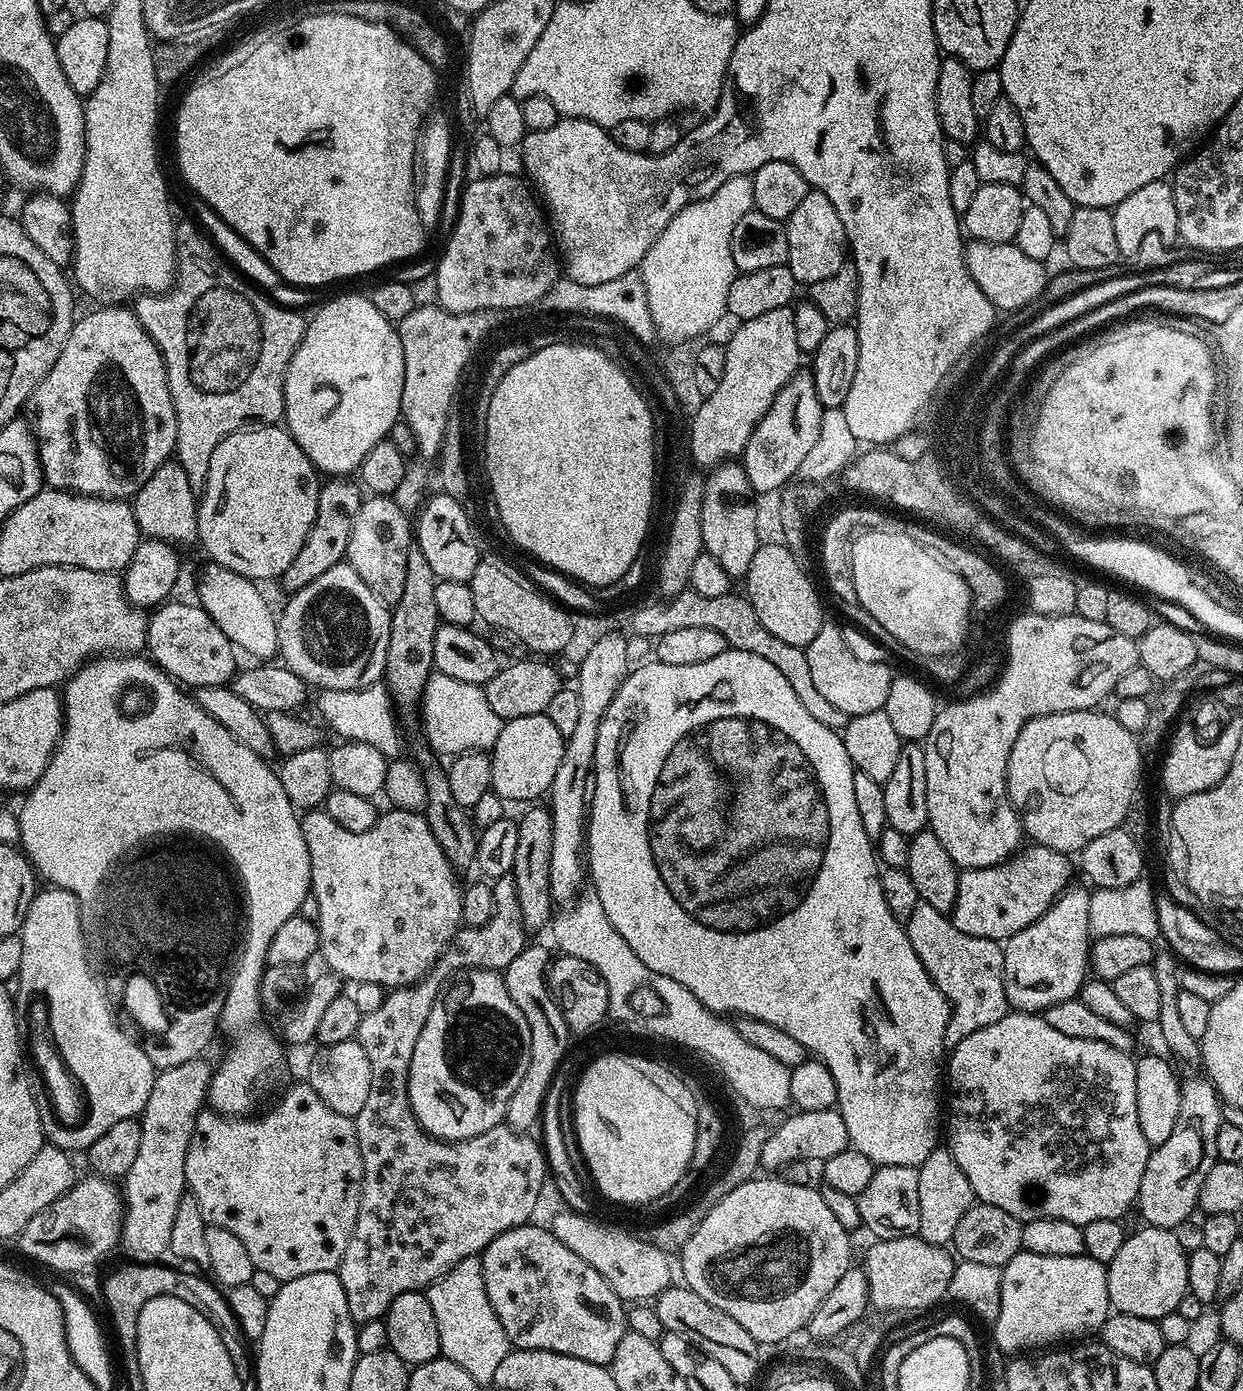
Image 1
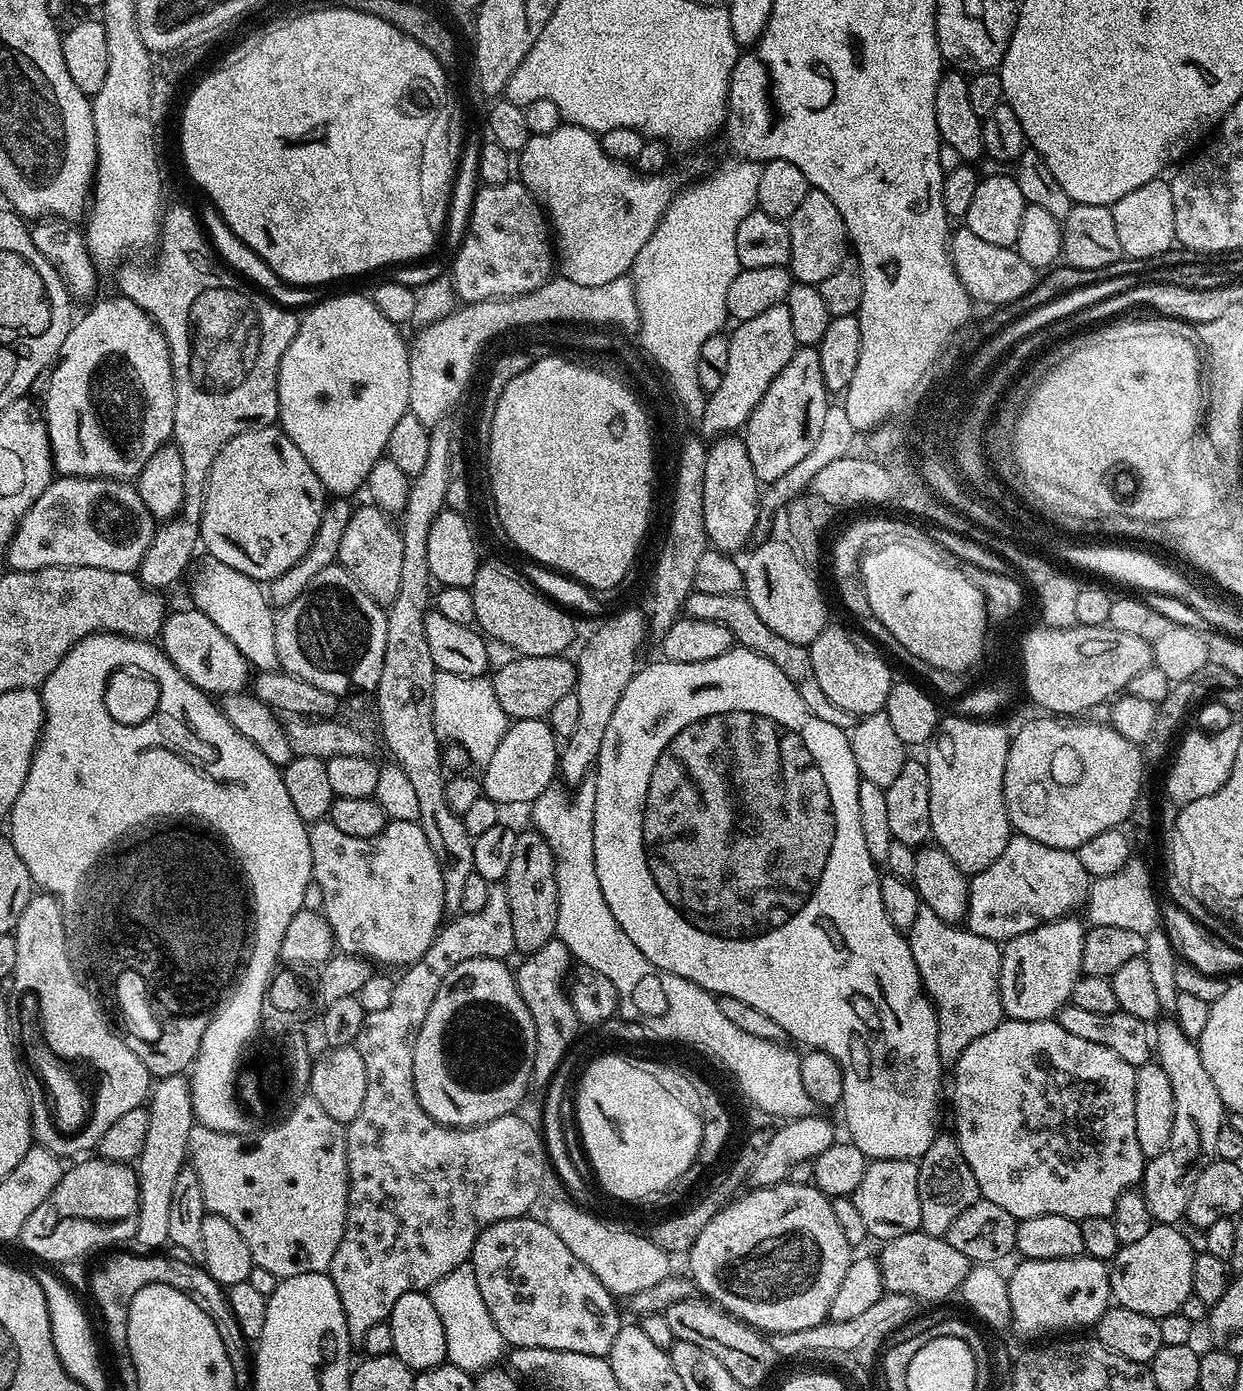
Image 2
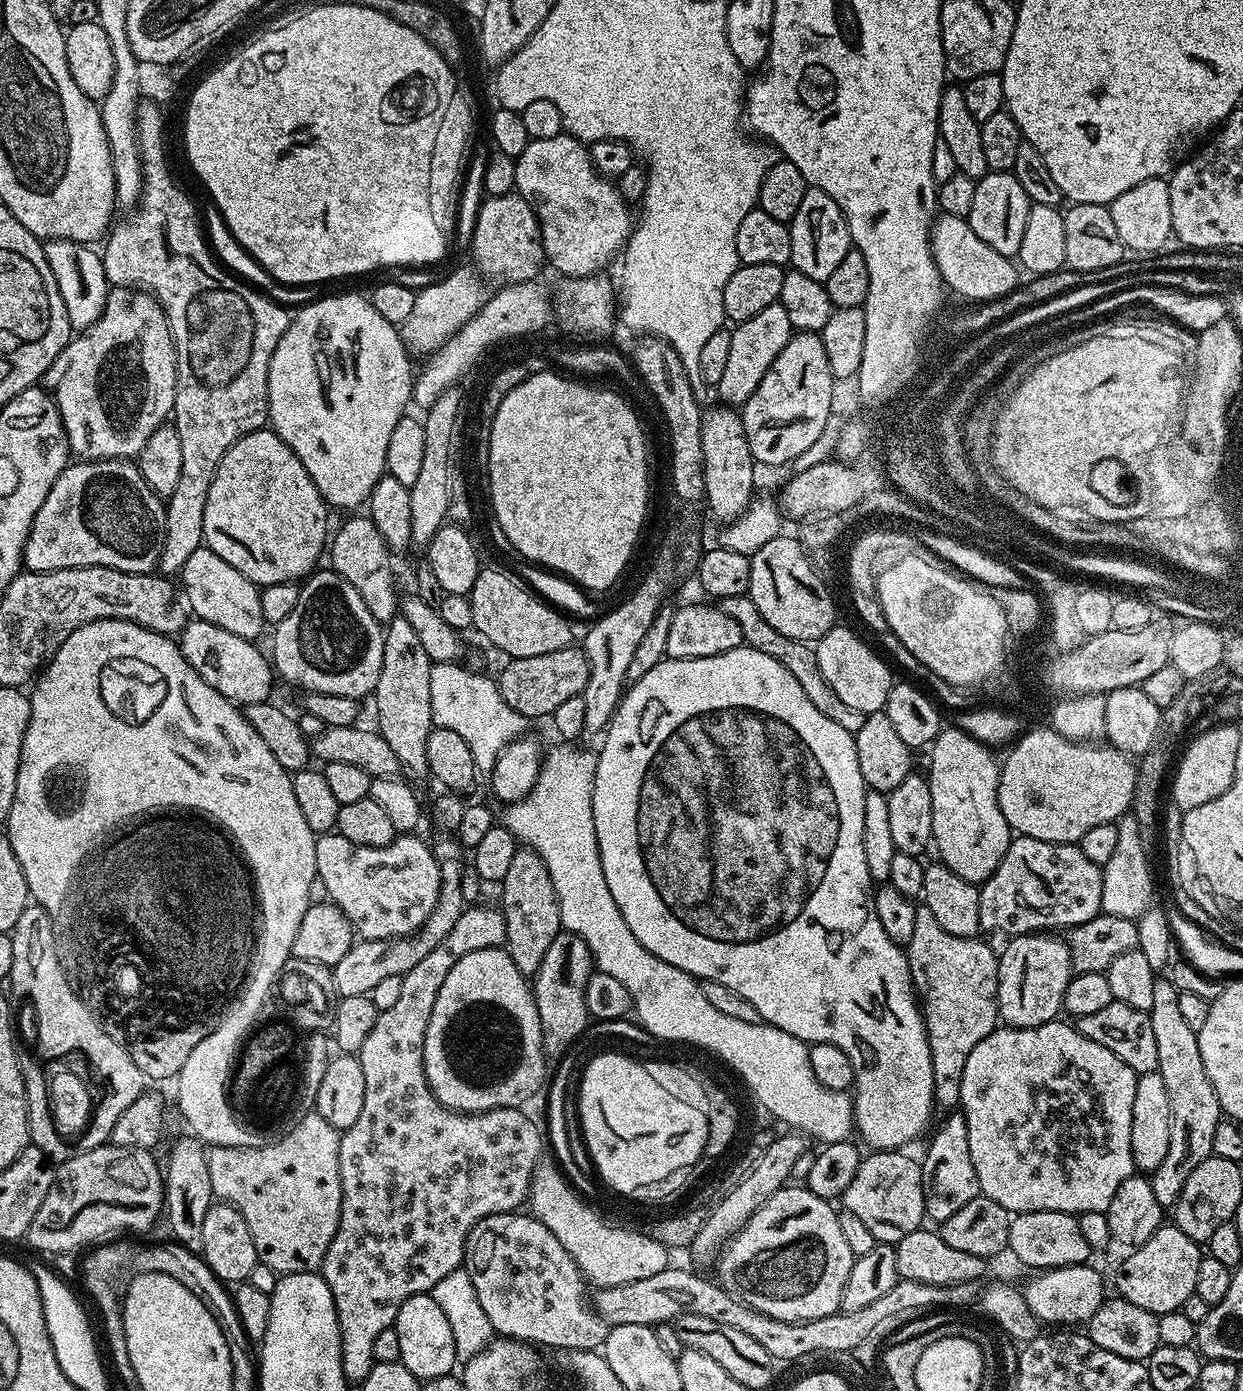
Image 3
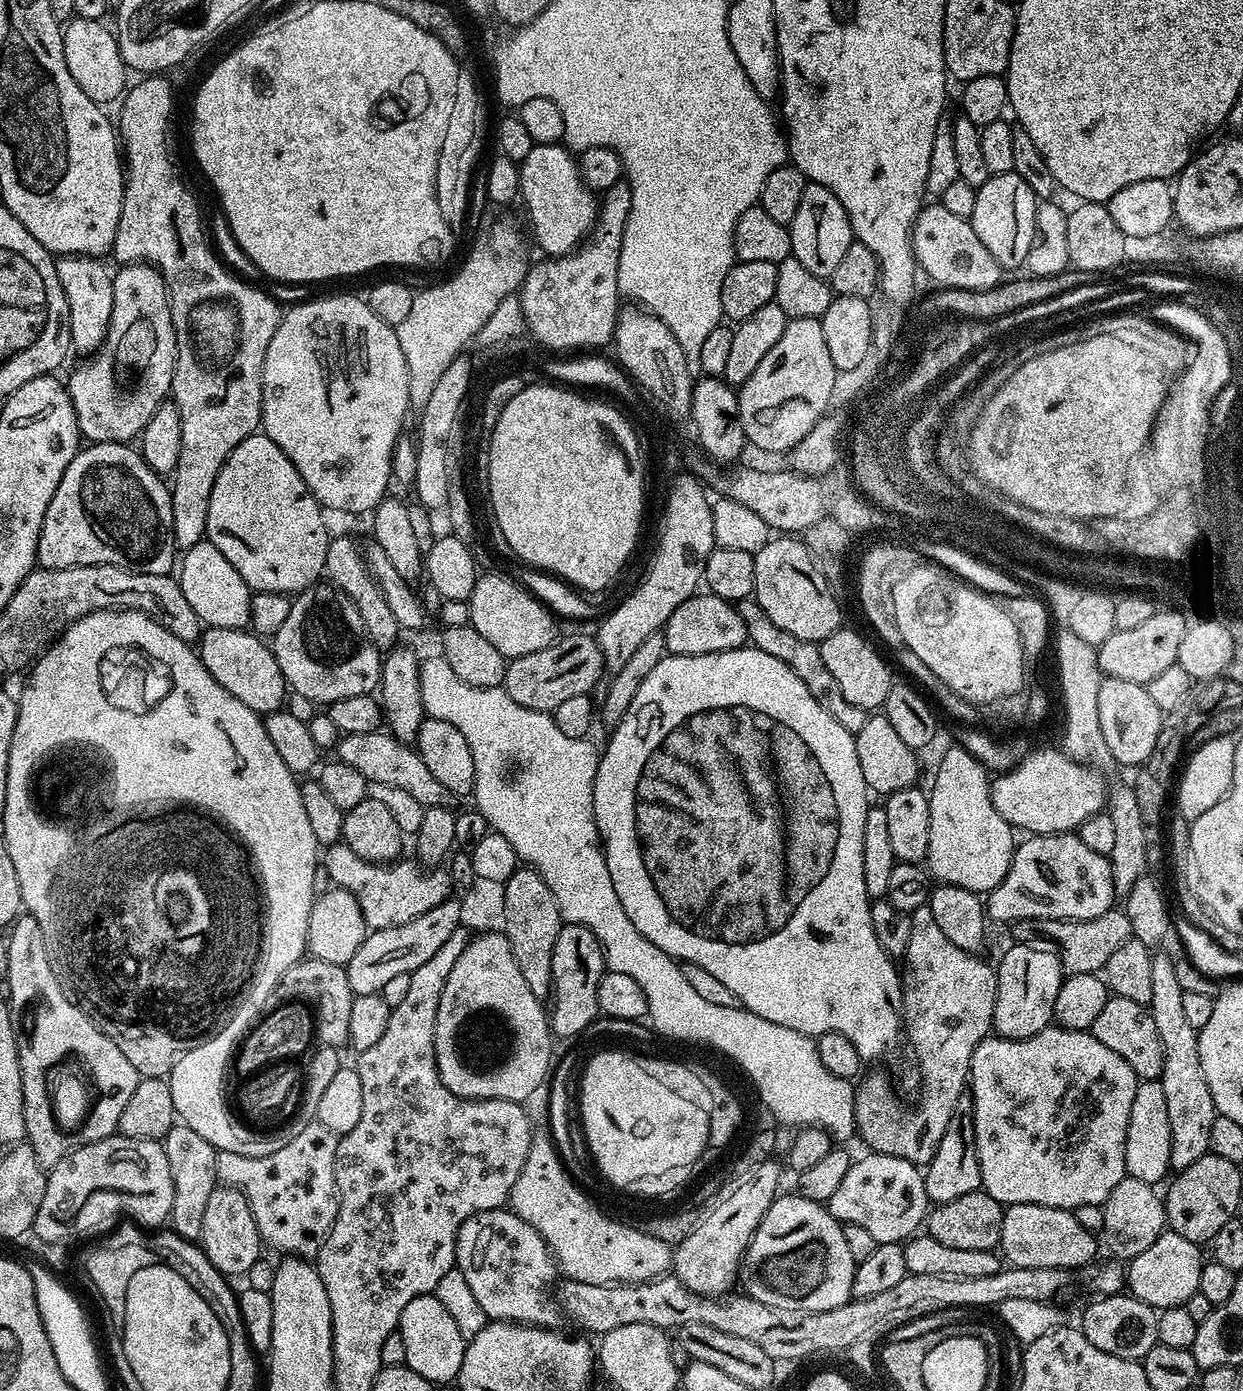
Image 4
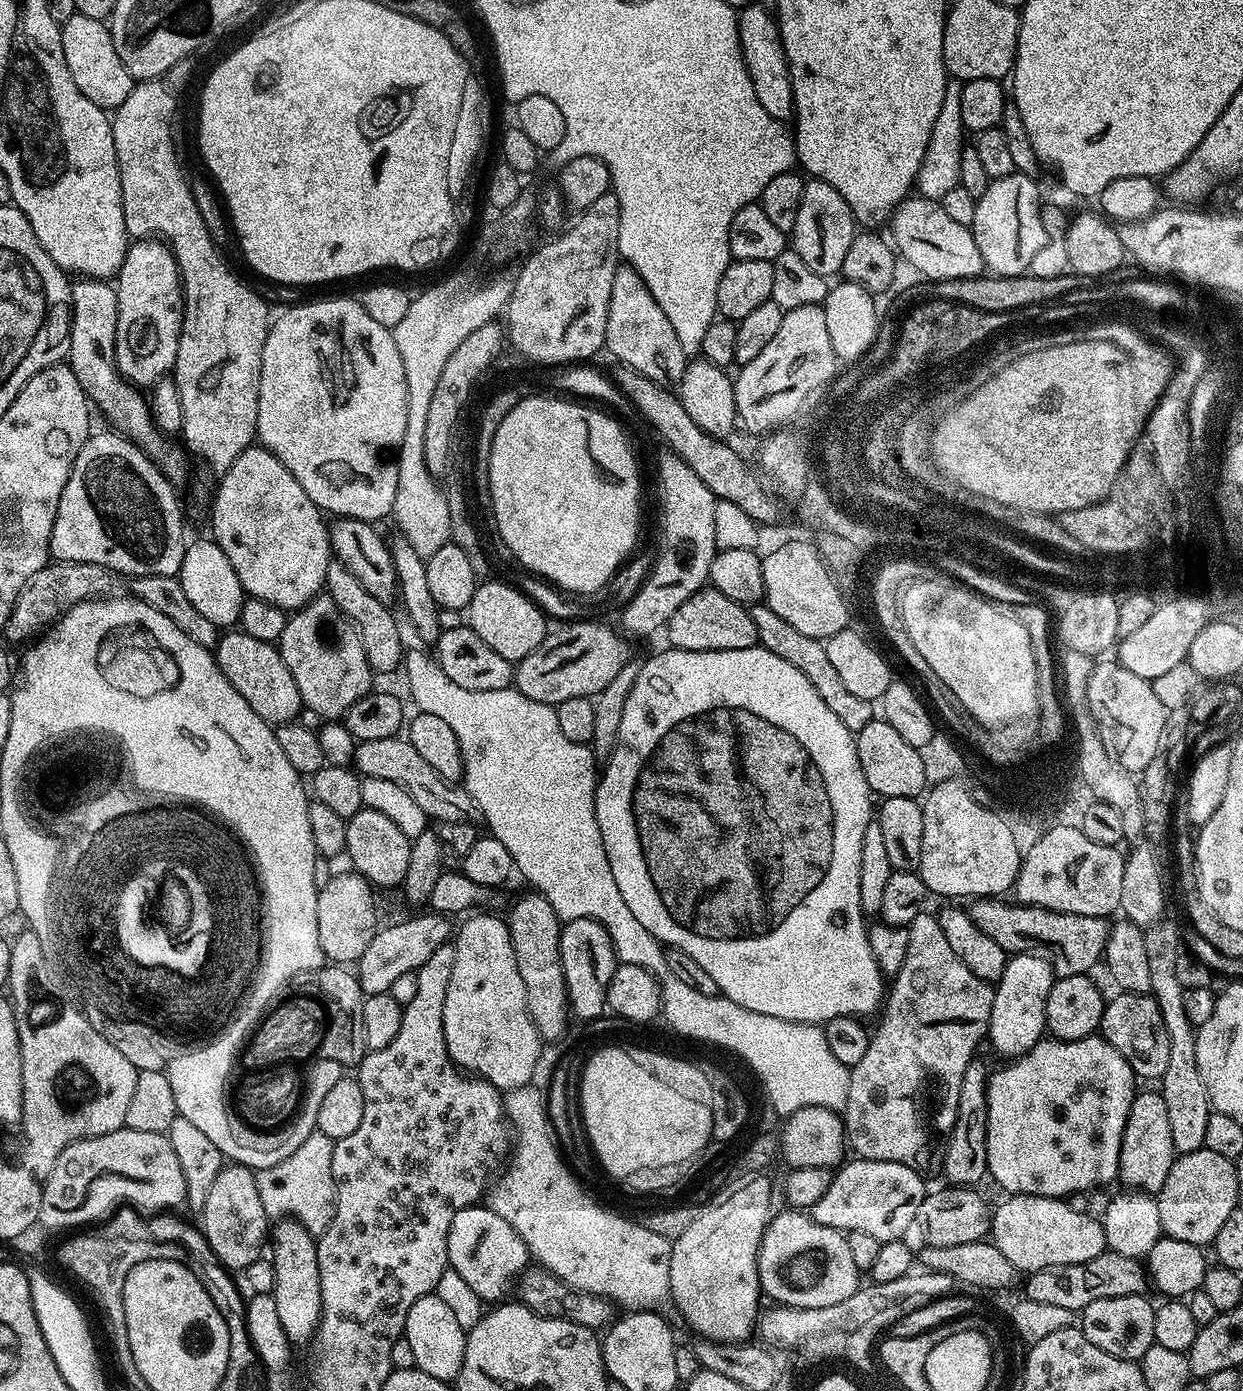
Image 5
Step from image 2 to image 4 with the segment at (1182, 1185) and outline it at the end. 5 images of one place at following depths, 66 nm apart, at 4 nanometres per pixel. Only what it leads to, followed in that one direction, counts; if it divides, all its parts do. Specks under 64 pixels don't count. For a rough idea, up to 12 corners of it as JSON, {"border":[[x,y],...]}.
{"border":[[1169,953],[1150,962],[1150,1011],[1170,1162],[1209,1155],[1217,1110]]}

